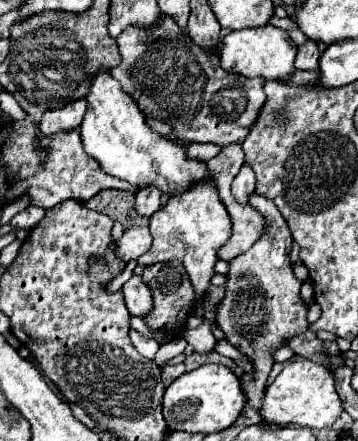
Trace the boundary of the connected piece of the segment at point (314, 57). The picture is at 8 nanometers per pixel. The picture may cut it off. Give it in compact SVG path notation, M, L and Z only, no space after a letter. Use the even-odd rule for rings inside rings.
M307 40L303 46L299 46L297 58L295 58L295 68L299 70L315 70L319 68L319 48L313 40Z

